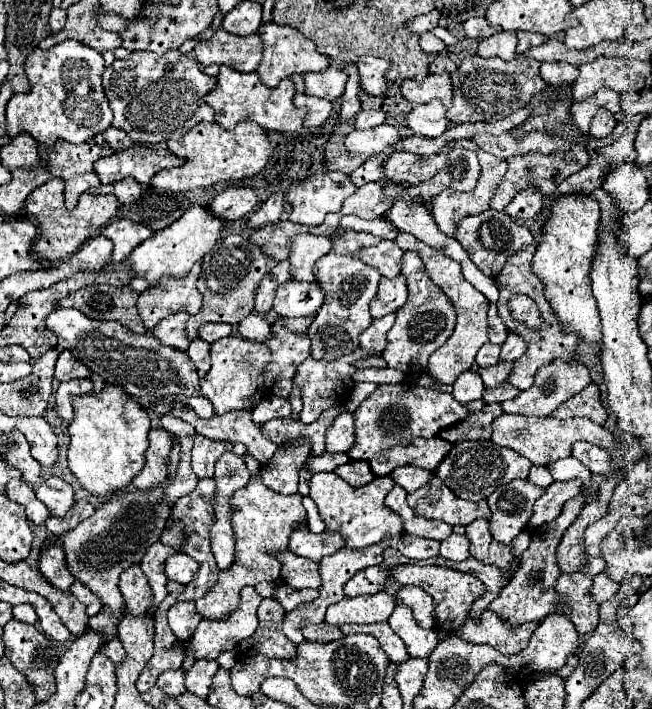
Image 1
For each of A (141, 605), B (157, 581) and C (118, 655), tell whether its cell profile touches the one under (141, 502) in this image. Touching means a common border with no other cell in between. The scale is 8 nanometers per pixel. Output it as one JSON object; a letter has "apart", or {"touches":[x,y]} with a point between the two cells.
{"A":{"touches":[119,587]},"B":{"touches":[146,550]},"C":{"touches":[110,640]}}

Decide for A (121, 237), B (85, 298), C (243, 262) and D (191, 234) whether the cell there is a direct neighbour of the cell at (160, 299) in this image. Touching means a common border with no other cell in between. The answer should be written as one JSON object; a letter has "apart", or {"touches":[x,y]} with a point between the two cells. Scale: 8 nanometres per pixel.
{"A":"apart","B":{"touches":[139,315]},"C":{"touches":[198,290]},"D":{"touches":[175,277]}}

